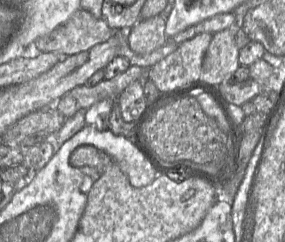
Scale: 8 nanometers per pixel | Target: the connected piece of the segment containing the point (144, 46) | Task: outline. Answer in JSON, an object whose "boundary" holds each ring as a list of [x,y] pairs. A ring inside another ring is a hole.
{"boundary":[[[162,16],[139,20],[128,34],[127,44],[130,49],[139,55],[149,54],[163,46],[166,21]]]}

